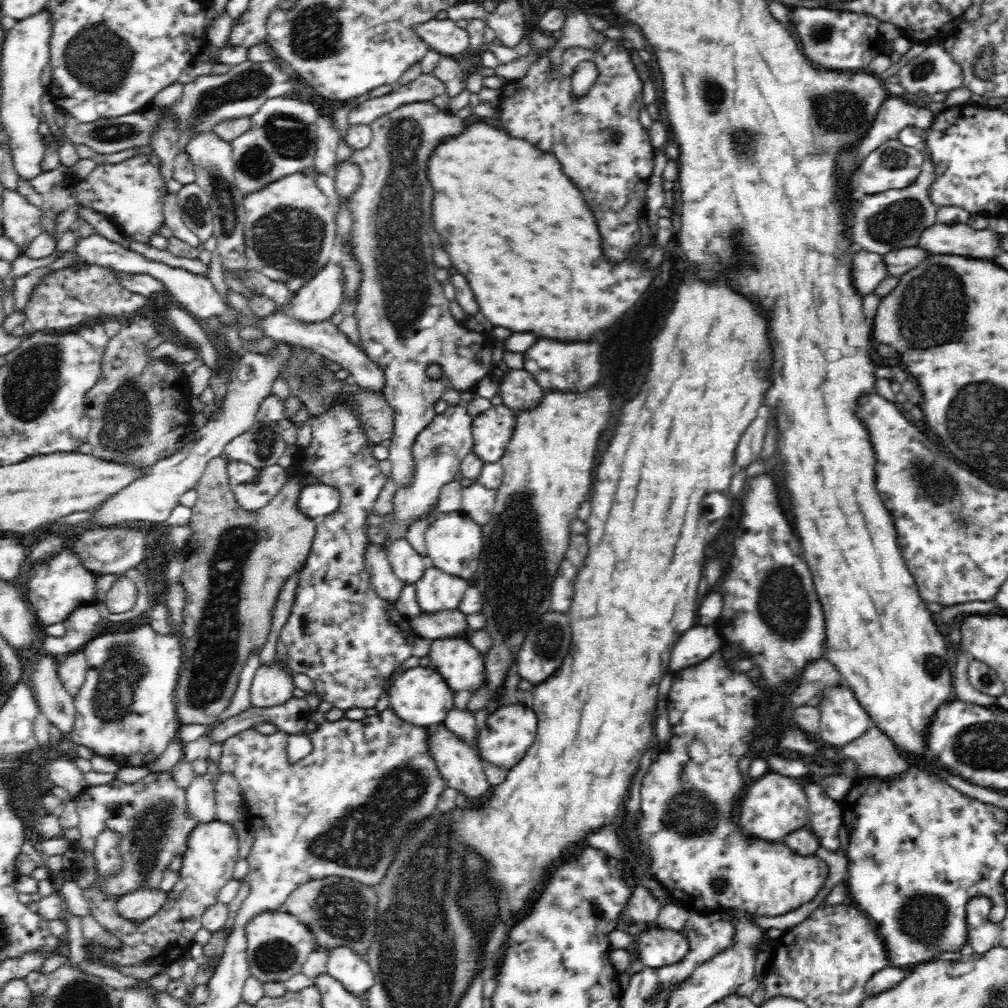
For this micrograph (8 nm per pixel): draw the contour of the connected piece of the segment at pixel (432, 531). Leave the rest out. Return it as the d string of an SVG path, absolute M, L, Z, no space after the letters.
M436 510L435 520L425 532L427 561L442 572L452 573L454 576L464 577L473 581L478 571L479 557L483 552L482 524L478 524L472 517L462 511L440 512Z

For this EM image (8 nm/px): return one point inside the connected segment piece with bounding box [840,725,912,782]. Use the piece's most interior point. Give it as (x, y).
(874, 754)

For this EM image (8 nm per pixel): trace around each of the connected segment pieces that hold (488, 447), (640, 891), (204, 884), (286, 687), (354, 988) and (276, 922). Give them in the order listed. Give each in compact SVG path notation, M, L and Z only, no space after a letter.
M504 403L498 406L492 405L488 410L473 418L473 451L485 462L499 462L505 455L513 432L517 428L517 410L506 406Z
M636 885L626 902L624 910L630 917L631 922L645 927L647 922L657 920L659 910L662 907L662 903L658 902L658 899L648 889Z
M216 818L198 823L190 834L179 879L173 889L166 892L166 902L154 916L139 923L132 923L120 917L114 907L116 901L106 899L96 887L82 891L89 903L91 915L121 941L121 945L116 948L86 942L86 957L104 964L111 961L115 965L123 966L166 965L181 960L193 944L196 932L203 927L200 920L202 912L218 901L220 889L233 879L232 871L238 862L237 856L238 835L233 824Z
M289 658L287 664L276 661L272 666L260 666L251 682L251 706L277 706L293 698L296 687L292 680L295 673L288 672L290 669L292 670L292 665L289 664Z
M346 946L327 950L326 972L356 996L362 997L366 989L374 984L374 973L366 958Z
M277 908L255 913L244 926L246 931L246 959L250 974L265 982L284 982L302 970L308 955L316 950L317 940L310 929L297 917Z

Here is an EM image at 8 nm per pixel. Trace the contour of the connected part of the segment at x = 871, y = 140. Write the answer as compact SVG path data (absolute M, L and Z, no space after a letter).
M890 95L874 119L866 140L862 140L862 144L858 144L857 150L852 154L841 156L842 167L847 169L856 161L863 161L868 152L878 148L884 141L897 140L906 126L921 128L926 134L933 127L934 119L936 116L932 110L908 104L901 98Z

